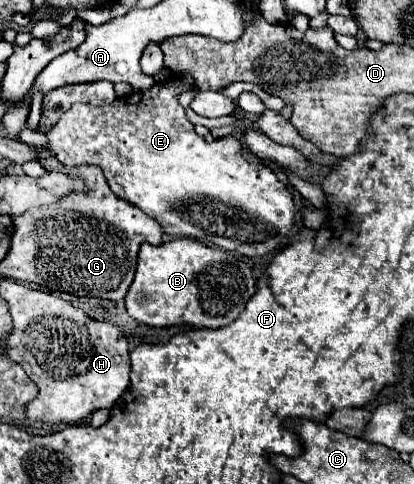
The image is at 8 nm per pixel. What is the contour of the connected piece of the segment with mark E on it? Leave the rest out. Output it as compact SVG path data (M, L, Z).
M159 82L149 90L117 98L109 106L95 108L77 104L65 112L57 126L53 126L47 134L49 150L63 166L69 168L83 164L101 166L111 192L155 218L169 236L189 236L203 244L213 244L251 258L279 252L281 238L289 236L295 226L297 210L293 194L277 180L275 172L267 164L245 160L241 154L243 144L237 138L225 136L207 144L201 136L197 136L193 124L185 116L185 110L177 104L177 96L177 90Z

